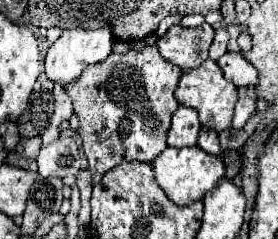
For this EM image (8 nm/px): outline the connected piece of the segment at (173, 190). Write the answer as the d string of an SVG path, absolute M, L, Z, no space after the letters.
M197 145L193 147L167 147L157 159L153 161L155 181L161 185L161 189L167 193L167 197L177 205L187 205L191 201L203 199L207 191L211 191L223 177L225 177L225 165L221 157L209 155L201 151Z

